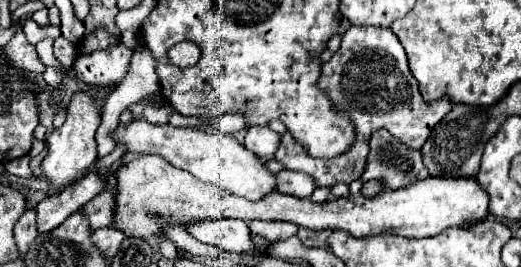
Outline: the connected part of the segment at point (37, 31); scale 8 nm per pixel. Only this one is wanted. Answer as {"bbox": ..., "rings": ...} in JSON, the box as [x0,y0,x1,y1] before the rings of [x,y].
{"bbox":[21,18,61,44],"rings":[[[31,18],[23,22],[21,30],[23,30],[23,34],[27,36],[27,40],[29,40],[31,44],[37,44],[37,42],[41,42],[41,40],[45,40],[45,38],[57,38],[57,36],[61,34],[59,28],[53,28],[53,26],[39,26],[39,24],[35,24]]]}

